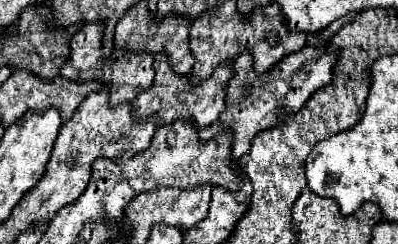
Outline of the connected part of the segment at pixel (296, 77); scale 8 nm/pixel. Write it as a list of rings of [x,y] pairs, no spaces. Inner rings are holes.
[[[305,46],[297,54],[289,54],[287,58],[283,58],[277,66],[267,70],[263,76],[255,74],[253,62],[251,62],[253,58],[249,58],[247,52],[243,52],[241,56],[235,58],[235,62],[233,62],[235,74],[229,80],[227,98],[225,98],[227,106],[225,106],[225,112],[221,114],[221,118],[223,118],[221,128],[233,132],[233,140],[231,140],[231,158],[233,160],[239,160],[243,154],[247,154],[251,150],[251,140],[255,138],[257,132],[279,124],[281,112],[295,114],[311,98],[313,90],[321,88],[323,84],[327,84],[331,80],[337,56],[335,56],[335,52],[327,54],[325,50],[327,50],[327,46],[321,46],[321,48]]]

